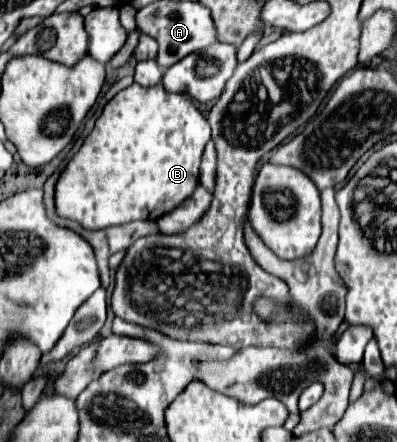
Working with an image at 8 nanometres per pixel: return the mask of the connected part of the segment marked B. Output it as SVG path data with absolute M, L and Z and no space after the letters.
M161 83L153 87L131 87L119 91L95 121L93 131L83 141L83 147L67 163L55 187L57 211L65 219L75 219L87 229L105 229L131 221L153 221L177 209L193 195L199 185L199 165L205 143L211 139L211 129L203 113L189 97L169 93Z

